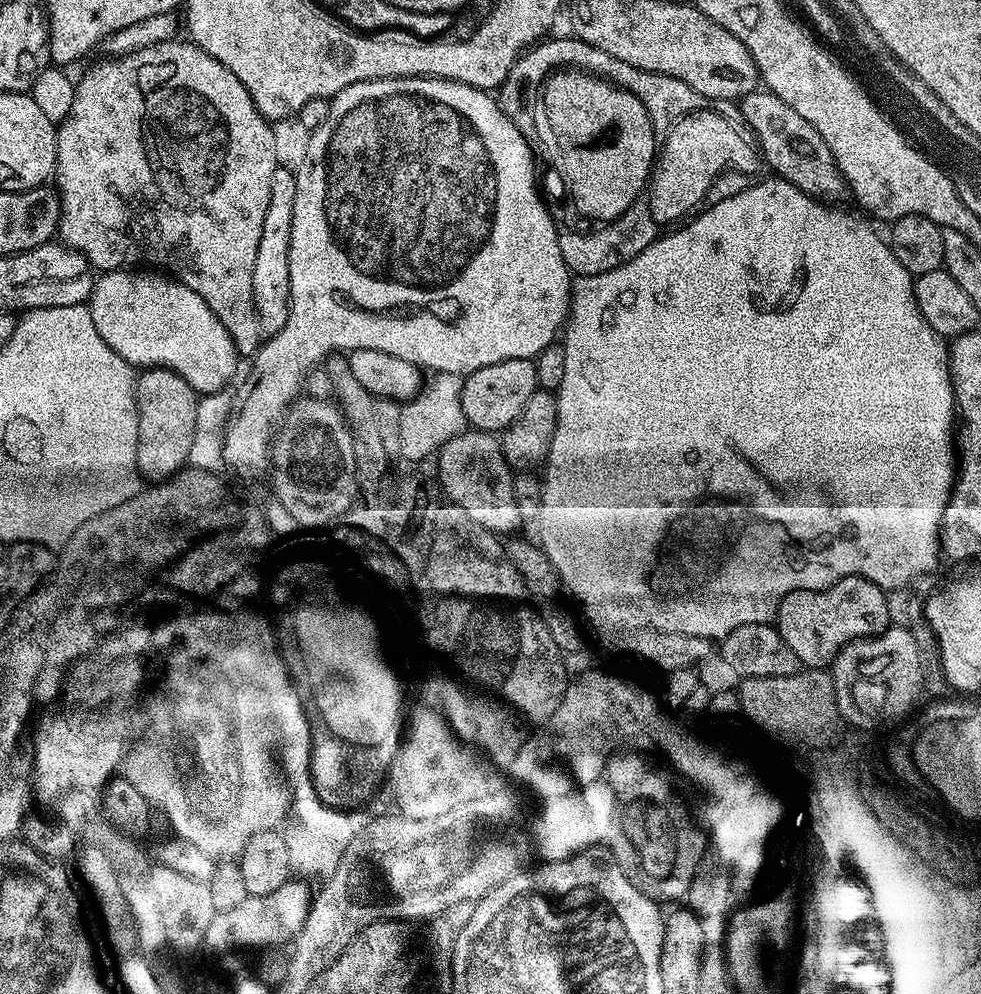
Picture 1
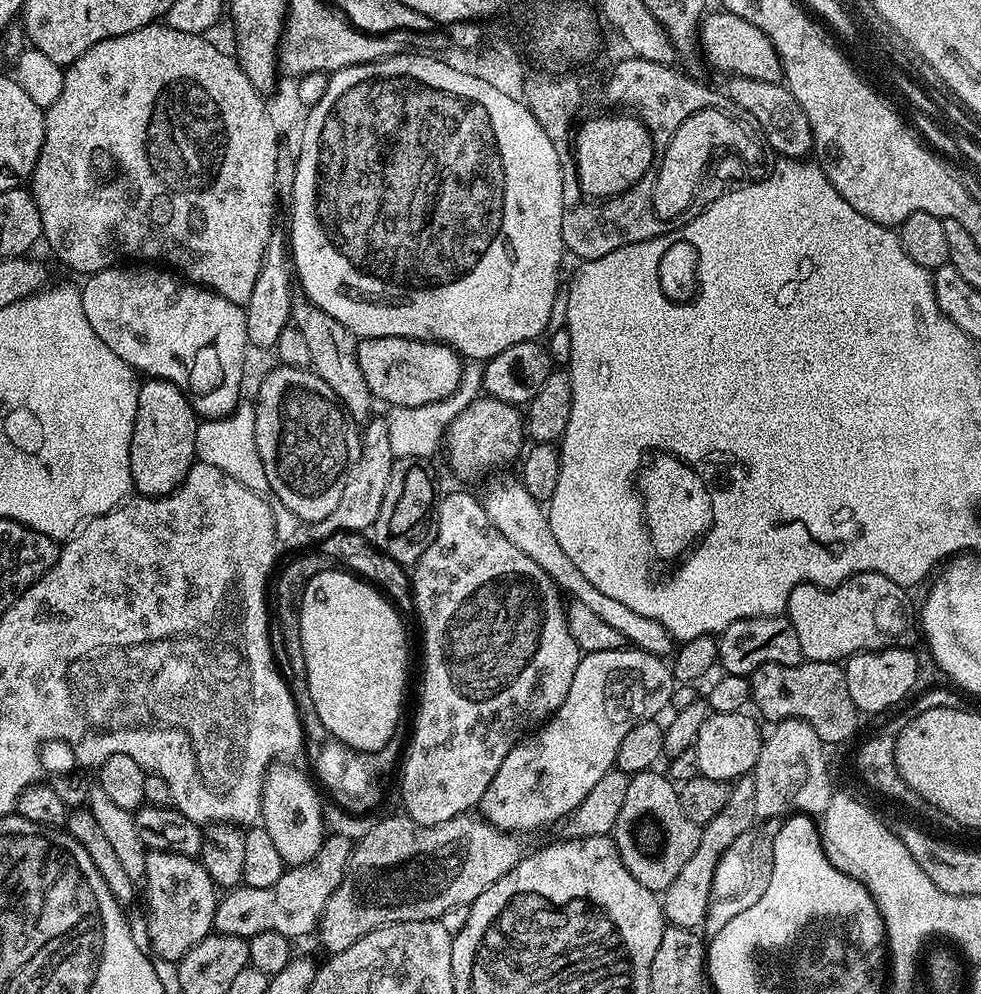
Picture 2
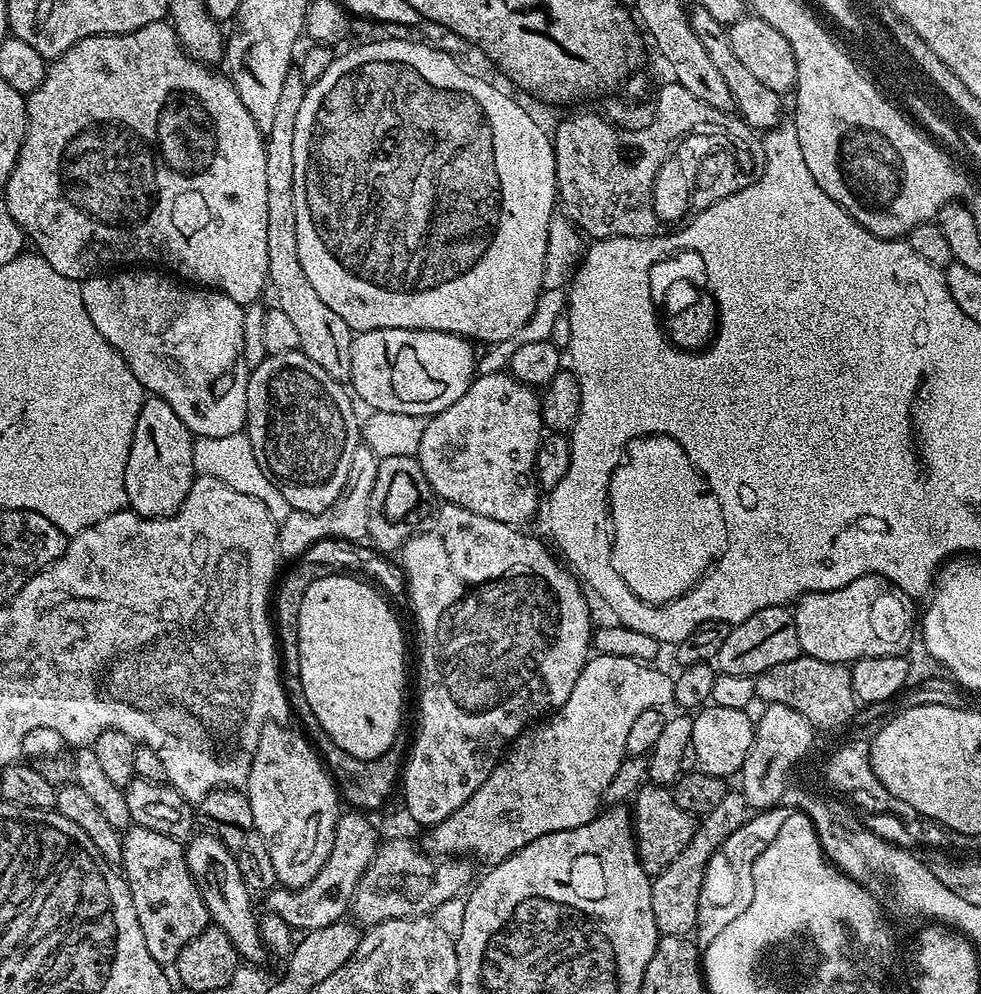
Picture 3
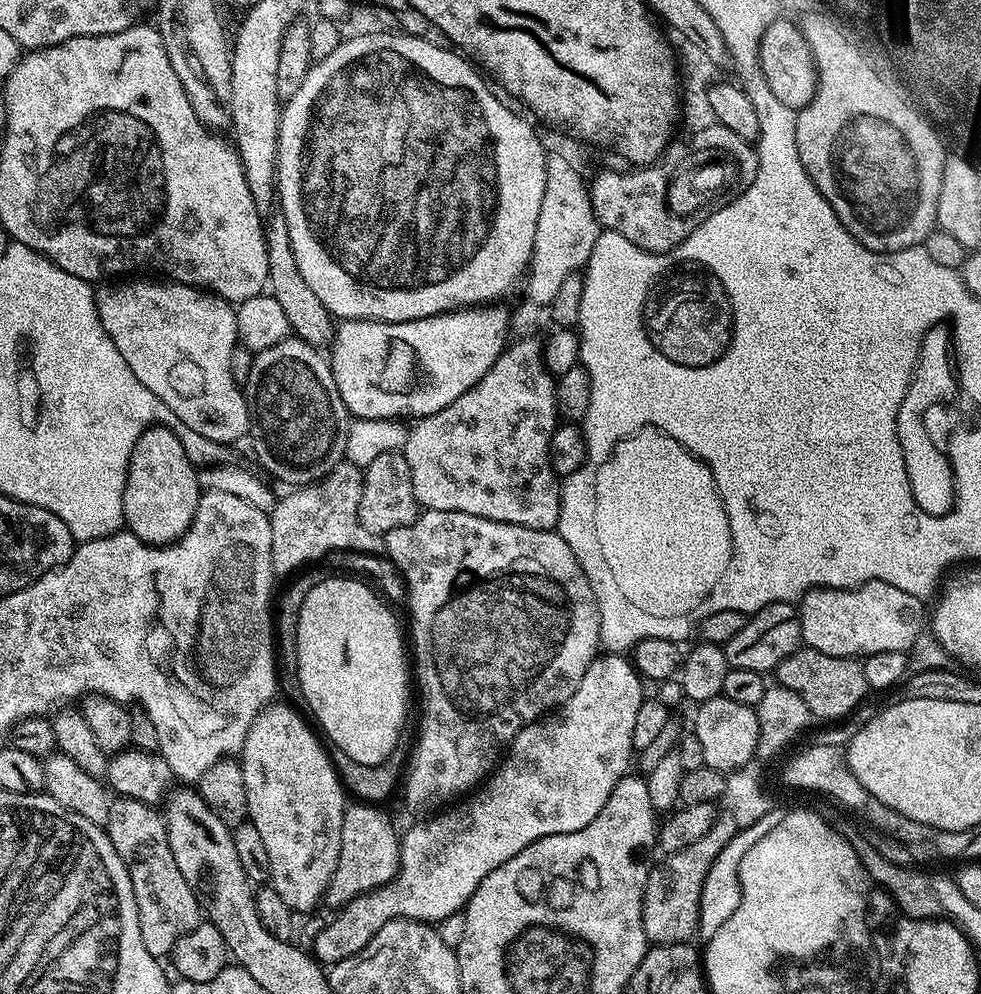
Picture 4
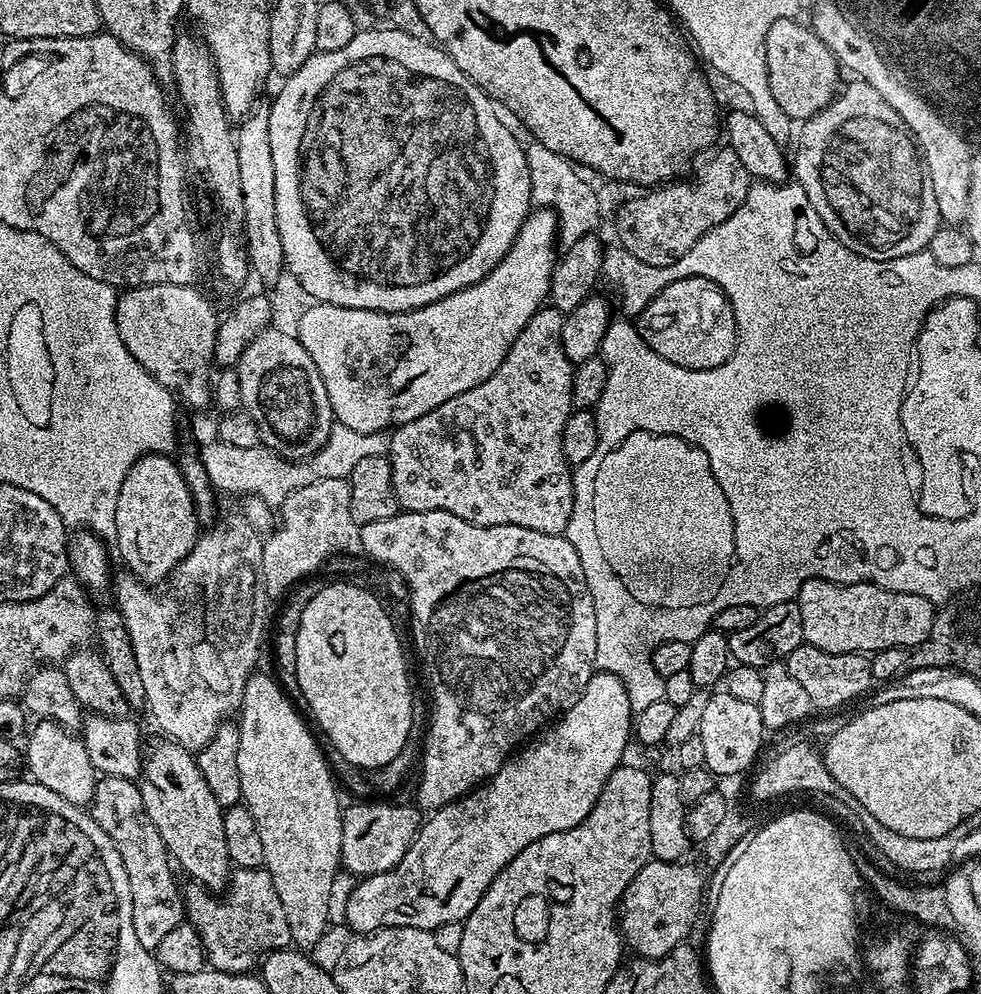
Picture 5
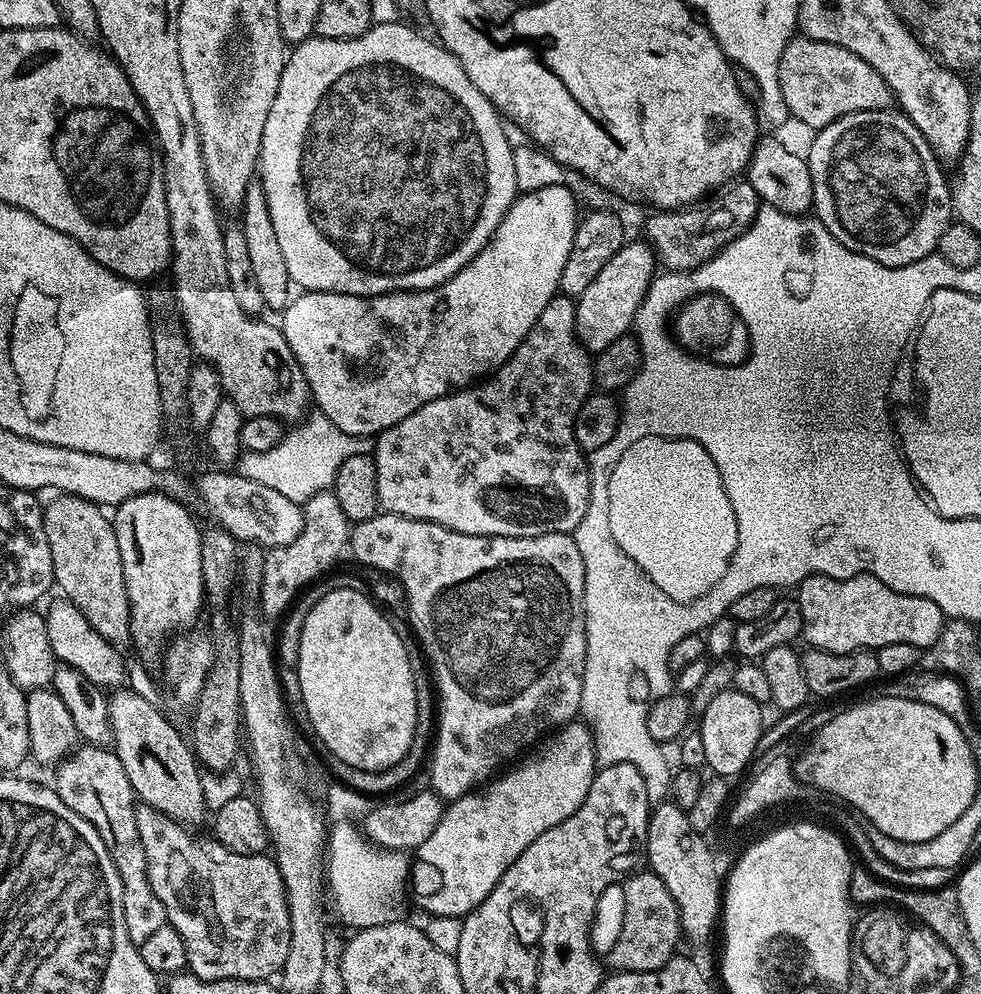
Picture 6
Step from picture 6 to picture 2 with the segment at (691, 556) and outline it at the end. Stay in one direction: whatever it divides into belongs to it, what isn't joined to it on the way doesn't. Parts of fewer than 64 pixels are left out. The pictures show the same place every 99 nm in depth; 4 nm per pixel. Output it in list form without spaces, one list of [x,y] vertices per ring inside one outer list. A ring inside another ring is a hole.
[[[660,454],[641,471],[638,490],[644,502],[645,523],[654,549],[661,559],[681,557],[711,528],[713,520],[711,489],[703,475],[679,457]]]

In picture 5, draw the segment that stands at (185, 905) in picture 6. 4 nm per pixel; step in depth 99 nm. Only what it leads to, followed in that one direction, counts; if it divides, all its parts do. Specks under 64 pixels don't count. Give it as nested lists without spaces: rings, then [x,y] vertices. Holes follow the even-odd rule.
[[[236,868],[227,881],[228,893],[219,900],[209,889],[195,883],[189,883],[183,889],[184,911],[187,923],[193,924],[202,938],[202,946],[207,963],[218,972],[251,973],[252,968],[261,963],[263,957],[279,948],[292,944],[290,922],[286,922],[286,910],[282,910],[282,901],[278,898],[278,890],[274,890],[274,882],[267,868]]]

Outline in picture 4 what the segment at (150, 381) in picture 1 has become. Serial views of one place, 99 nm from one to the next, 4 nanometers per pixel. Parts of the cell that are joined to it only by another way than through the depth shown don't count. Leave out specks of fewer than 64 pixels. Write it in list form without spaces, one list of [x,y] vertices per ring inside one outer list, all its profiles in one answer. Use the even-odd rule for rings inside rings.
[[[153,426],[138,438],[128,463],[128,477],[124,487],[124,522],[127,531],[133,532],[142,543],[149,546],[174,544],[181,540],[196,516],[202,489],[197,476],[197,465],[186,454],[181,437],[176,436],[168,426]]]

